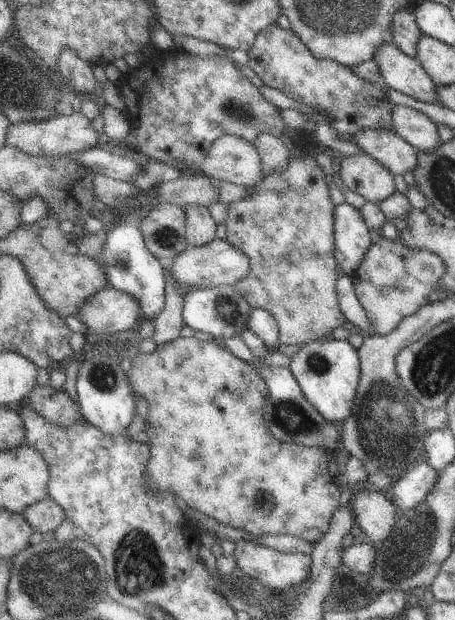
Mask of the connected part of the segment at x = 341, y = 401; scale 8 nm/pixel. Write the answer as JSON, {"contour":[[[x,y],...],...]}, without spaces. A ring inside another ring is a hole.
{"contour":[[[331,339],[331,341],[324,340],[304,345],[293,356],[289,367],[306,400],[328,422],[341,425],[348,418],[356,398],[361,373],[358,351],[348,339]]]}

